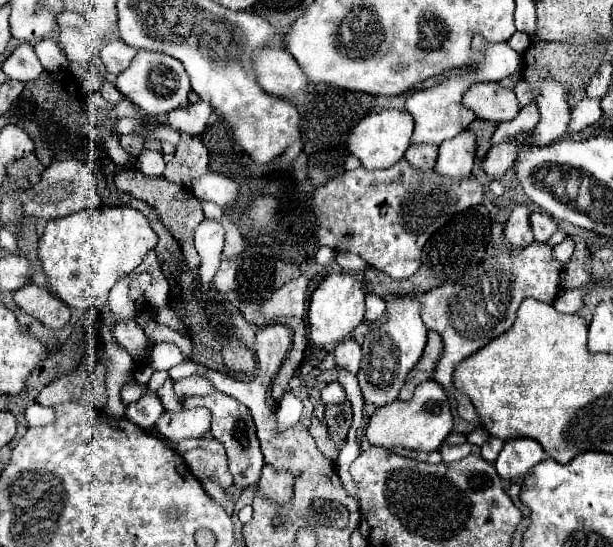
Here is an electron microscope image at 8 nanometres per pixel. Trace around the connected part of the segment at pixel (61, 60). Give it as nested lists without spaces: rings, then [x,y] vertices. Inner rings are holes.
[[[45,38],[41,42],[35,44],[35,52],[43,64],[45,70],[59,70],[59,68],[67,68],[67,56],[65,52],[59,48],[59,44],[51,38]]]

